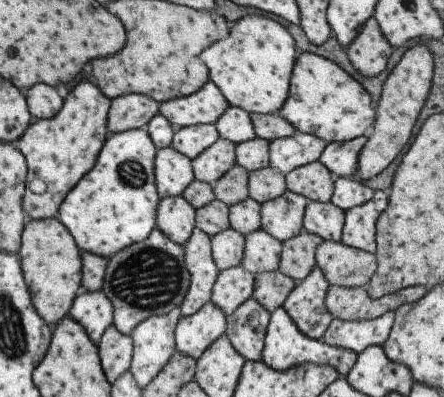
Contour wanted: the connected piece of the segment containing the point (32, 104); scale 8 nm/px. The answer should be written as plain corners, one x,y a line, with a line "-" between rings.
43,83
27,89
25,98
33,120
55,117
61,111
64,103
55,87
49,87

